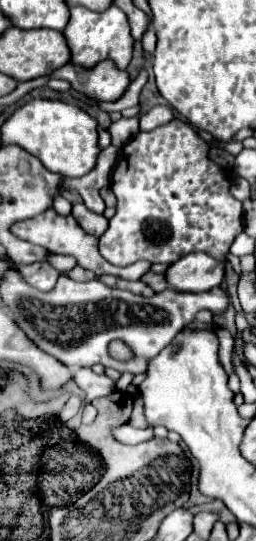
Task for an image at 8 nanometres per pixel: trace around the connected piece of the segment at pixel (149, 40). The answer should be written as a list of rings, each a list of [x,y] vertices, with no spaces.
[[[150,22],[149,27],[142,38],[143,49],[147,53],[153,54],[156,48],[157,37],[153,29],[152,22]]]

